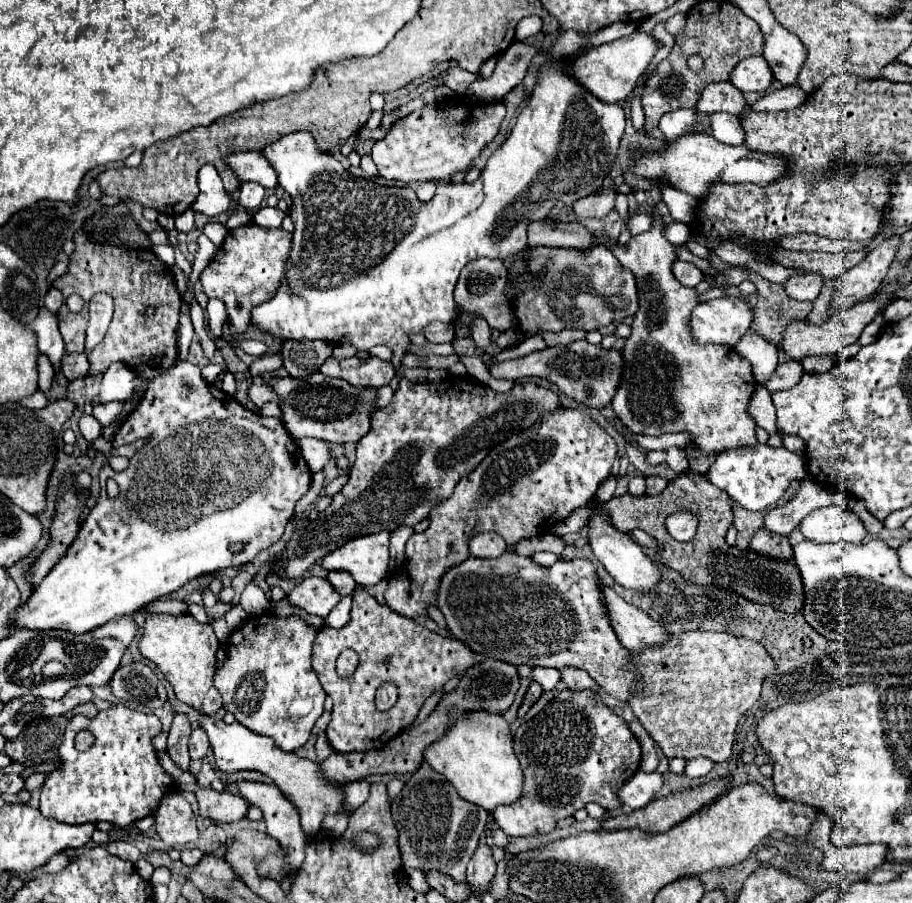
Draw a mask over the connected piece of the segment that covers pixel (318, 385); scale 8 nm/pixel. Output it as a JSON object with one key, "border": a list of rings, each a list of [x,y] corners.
{"border":[[[321,371],[311,377],[271,377],[267,385],[279,397],[281,421],[295,437],[317,437],[331,443],[357,443],[371,431],[371,415],[379,409],[375,405],[377,387],[355,387],[345,379],[323,375]]]}

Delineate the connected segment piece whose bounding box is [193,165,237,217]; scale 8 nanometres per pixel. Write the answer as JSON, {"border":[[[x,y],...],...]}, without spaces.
{"border":[[[203,165],[199,169],[199,189],[201,193],[193,203],[193,211],[213,217],[237,207],[237,201],[233,201],[233,197],[223,189],[221,177],[213,165]]]}

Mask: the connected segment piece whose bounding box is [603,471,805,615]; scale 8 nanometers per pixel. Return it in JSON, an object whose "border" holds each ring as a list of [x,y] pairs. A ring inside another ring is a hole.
{"border":[[[689,471],[669,481],[667,489],[655,497],[649,497],[649,495],[633,497],[629,493],[621,497],[613,497],[603,505],[603,509],[611,513],[611,521],[613,525],[617,525],[617,529],[621,531],[643,529],[645,533],[655,537],[657,543],[661,545],[657,551],[657,561],[677,571],[681,577],[687,579],[687,583],[731,589],[753,603],[769,605],[789,615],[803,613],[805,589],[803,589],[803,581],[797,565],[789,559],[775,559],[763,553],[755,553],[751,549],[739,549],[739,547],[727,545],[725,533],[727,533],[727,527],[733,523],[729,495],[717,489],[707,479],[703,479],[701,475],[695,475]],[[677,511],[689,511],[697,517],[699,527],[693,541],[687,541],[687,543],[675,541],[665,529],[665,519]]]}

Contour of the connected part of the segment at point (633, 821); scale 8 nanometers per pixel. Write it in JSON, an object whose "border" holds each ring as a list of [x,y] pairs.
{"border":[[[719,779],[719,781],[711,781],[707,785],[695,787],[695,789],[687,789],[681,793],[673,793],[667,799],[655,799],[651,801],[645,809],[637,809],[631,815],[617,815],[617,817],[609,817],[603,821],[603,829],[605,831],[619,831],[619,829],[641,829],[645,833],[665,833],[667,829],[671,829],[673,825],[681,823],[685,817],[689,817],[691,813],[695,813],[697,809],[709,805],[715,797],[719,797],[725,789],[725,785],[729,783],[729,779]]]}

